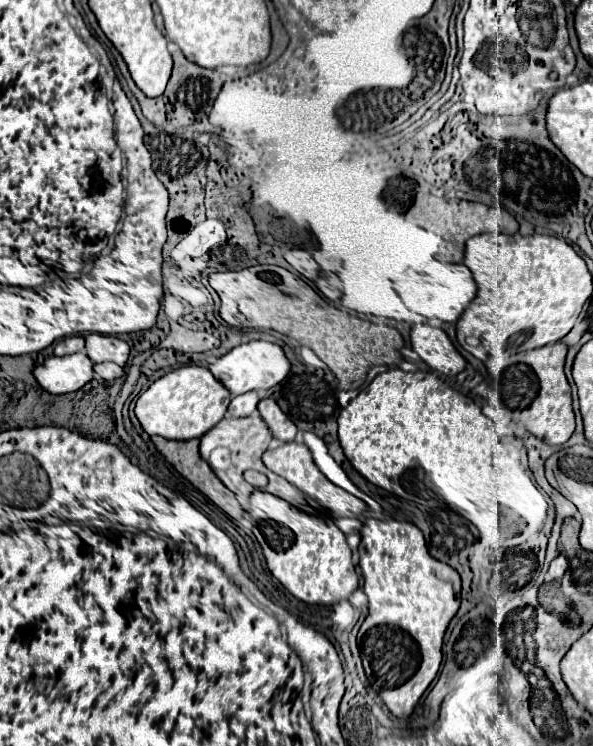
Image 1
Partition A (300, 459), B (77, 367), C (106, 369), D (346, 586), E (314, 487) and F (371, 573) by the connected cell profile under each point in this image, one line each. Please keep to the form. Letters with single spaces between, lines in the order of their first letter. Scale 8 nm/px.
A E
B
C
D
F

